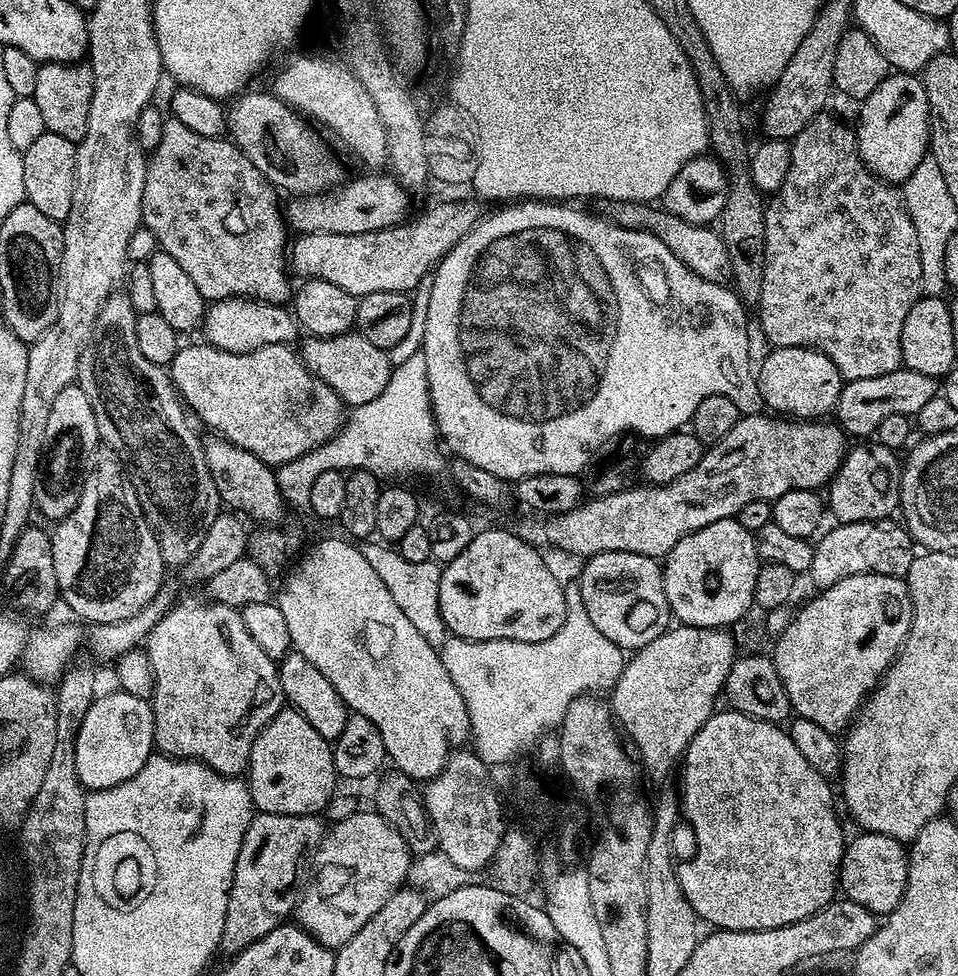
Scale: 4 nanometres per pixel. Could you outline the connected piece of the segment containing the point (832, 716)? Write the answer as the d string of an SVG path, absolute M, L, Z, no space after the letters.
M871 571L842 578L842 582L834 582L834 586L817 591L815 595L813 600L795 610L783 632L775 637L776 649L771 649L770 655L792 703L793 713L833 734L840 734L856 719L861 704L871 696L873 688L884 677L884 671L900 653L912 625L914 605L907 579Z

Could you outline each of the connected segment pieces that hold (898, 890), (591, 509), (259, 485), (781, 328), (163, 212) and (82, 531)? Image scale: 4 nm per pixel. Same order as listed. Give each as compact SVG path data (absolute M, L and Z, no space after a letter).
M861 831L847 841L840 863L839 887L847 899L883 918L902 902L908 881L908 852L905 845L884 833Z
M741 415L740 421L734 426L734 430L730 430L730 434L726 434L726 438L722 438L717 444L711 445L705 451L704 457L698 462L698 466L694 466L694 470L690 470L686 474L682 474L682 478L678 478L669 484L657 484L655 486L643 486L644 488L635 488L629 486L623 488L621 492L610 492L606 496L598 496L588 498L581 503L579 508L563 512L557 516L545 516L543 514L524 514L520 521L514 525L514 531L518 538L525 540L527 544L544 546L548 543L550 547L557 548L560 552L569 552L572 556L580 556L579 558L587 558L589 556L597 556L599 552L633 552L634 554L642 554L643 556L651 556L653 558L663 558L668 555L668 551L686 534L690 534L694 530L702 530L702 526L710 526L710 522L718 522L719 520L730 520L737 516L742 510L742 506L746 506L746 502L754 502L755 500L777 500L782 494L786 494L790 490L820 490L831 481L834 473L840 469L840 464L844 461L844 454L850 447L849 437L843 428L835 422L817 422L816 420L798 420L795 418L777 418L775 415L768 416L748 416Z
M211 439L203 441L204 453L206 462L210 466L210 474L214 478L214 486L218 486L220 491L221 501L229 509L243 514L249 521L261 520L259 522L261 525L275 525L276 519L283 514L284 508L286 509L286 501L280 492L275 471L254 454L234 446L228 440Z
M829 114L814 117L792 140L790 154L790 170L786 170L786 178L780 189L767 201L764 209L766 222L766 242L764 243L764 277L762 278L762 294L758 311L758 323L764 331L772 348L813 348L830 358L834 366L838 366L841 377L845 381L858 378L878 378L878 374L890 374L902 364L902 322L906 322L906 314L910 314L910 306L919 300L922 293L922 258L918 250L918 230L914 230L914 222L910 218L908 208L904 204L903 195L887 180L882 180L864 164L859 154L856 133L847 128L840 120Z
M168 118L165 119L162 126L162 142L158 142L158 146L151 149L146 163L148 169L146 170L146 182L142 186L142 214L140 215L143 227L148 228L150 234L154 234L159 251L170 254L170 258L174 258L178 261L178 266L182 266L182 270L186 270L186 274L193 280L194 286L198 286L198 294L202 294L204 301L251 298L265 304L284 306L289 303L294 292L293 285L288 285L290 268L286 263L286 249L290 244L290 229L286 223L285 213L282 211L282 200L280 204L279 198L276 197L278 195L276 185L271 184L261 174L258 166L254 166L254 162L250 162L250 158L246 158L246 154L241 148L237 148L235 143L228 138L194 134L194 130L190 130L190 126L182 126L182 122Z
M97 459L89 467L78 506L74 506L71 514L59 521L53 527L56 529L51 529L50 532L54 574L60 587L59 599L65 600L82 619L89 620L89 625L92 626L122 622L122 618L134 618L134 614L138 614L138 610L142 610L142 606L146 606L146 602L158 594L165 583L164 572L166 573L158 538L142 514L136 485L119 460L107 459Z

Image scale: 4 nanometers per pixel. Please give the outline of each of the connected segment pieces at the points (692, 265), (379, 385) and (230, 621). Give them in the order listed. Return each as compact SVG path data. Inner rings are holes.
M621 200L607 205L607 215L617 224L623 224L625 228L640 228L644 232L654 234L694 274L698 274L703 280L709 280L715 284L727 285L733 279L732 262L730 254L726 250L726 242L715 227L698 225L686 222L674 214L665 212L663 207L653 206L645 202L622 202Z
M355 331L346 332L343 336L308 336L304 345L299 345L298 351L304 365L313 372L345 405L357 408L366 402L374 402L382 390L390 382L390 374L394 367L389 353L383 348L374 346L364 336Z
M188 596L177 599L172 605L172 609L163 616L154 626L154 630L146 641L146 651L150 658L150 666L154 670L154 690L152 691L152 713L154 714L154 738L155 747L165 756L179 758L181 760L196 760L212 768L219 775L230 777L243 777L248 771L248 759L250 750L262 731L273 718L280 713L280 709L285 707L286 701L282 682L280 681L280 670L277 661L270 659L267 654L255 644L254 638L246 634L246 626L242 623L239 611L225 604L217 604L211 599L195 600Z

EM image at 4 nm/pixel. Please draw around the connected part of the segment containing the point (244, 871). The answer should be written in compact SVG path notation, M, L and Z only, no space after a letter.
M269 812L259 813L252 819L238 850L232 888L228 892L226 918L220 939L223 951L228 951L228 954L241 952L246 946L258 942L258 938L270 934L270 930L285 923L295 913L306 880L304 867L315 857L326 835L326 824L321 820Z

